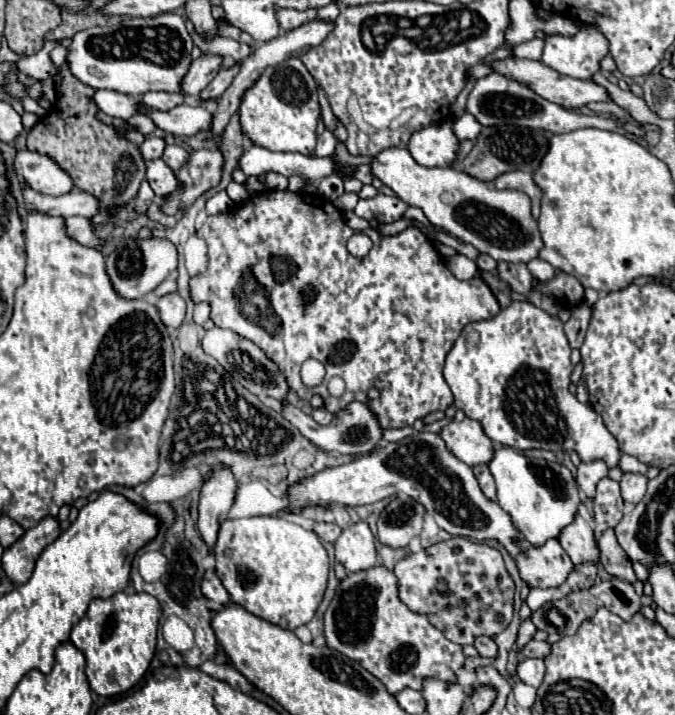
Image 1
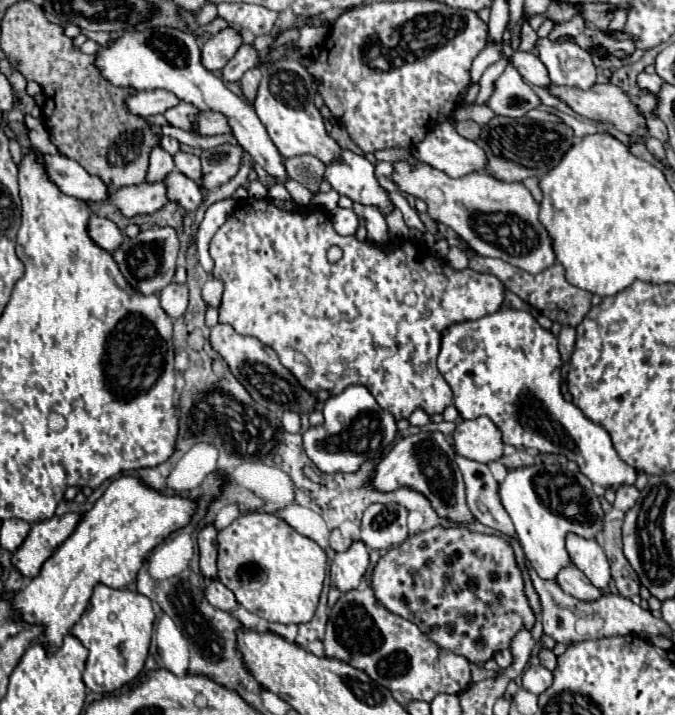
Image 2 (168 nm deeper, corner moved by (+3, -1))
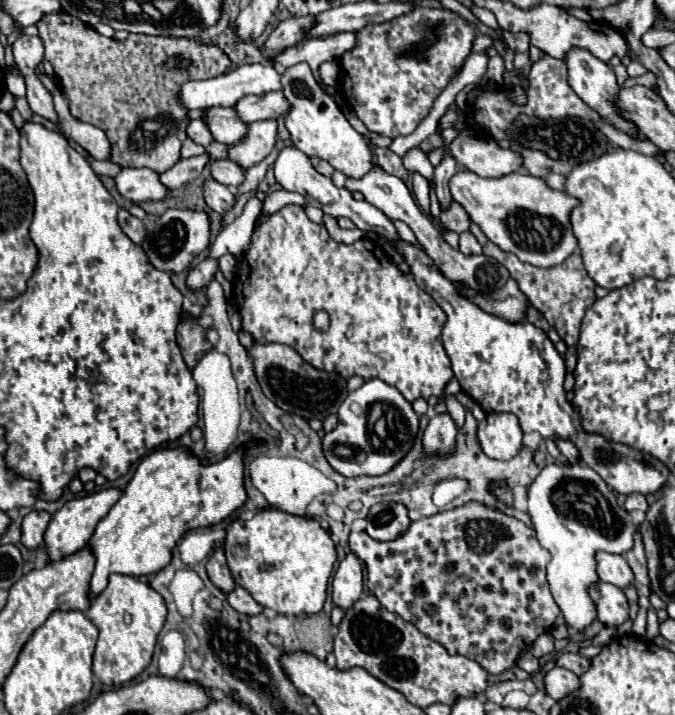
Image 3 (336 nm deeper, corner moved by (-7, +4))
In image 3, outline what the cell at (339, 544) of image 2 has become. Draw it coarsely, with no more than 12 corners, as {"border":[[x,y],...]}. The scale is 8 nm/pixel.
{"border":[[466,502],[350,534],[386,610],[488,674],[560,614],[548,552]]}

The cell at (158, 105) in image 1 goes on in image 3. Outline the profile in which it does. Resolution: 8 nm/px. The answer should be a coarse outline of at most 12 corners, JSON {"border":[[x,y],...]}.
{"border":[[208,108],[204,120],[216,142],[236,144],[248,126],[232,108]]}

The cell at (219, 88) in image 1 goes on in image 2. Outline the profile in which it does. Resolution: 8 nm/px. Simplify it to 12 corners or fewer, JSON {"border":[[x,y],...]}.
{"border":[[242,45],[222,69],[224,81],[240,81],[256,67],[258,53]]}

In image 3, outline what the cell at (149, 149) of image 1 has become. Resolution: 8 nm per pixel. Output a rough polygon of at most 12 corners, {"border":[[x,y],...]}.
{"border":[[192,120],[188,138],[196,144],[210,146],[214,142],[204,120]]}

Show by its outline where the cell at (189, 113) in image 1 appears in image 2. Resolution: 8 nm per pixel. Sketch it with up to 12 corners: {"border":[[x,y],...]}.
{"border":[[200,111],[194,133],[228,133],[228,121],[222,113]]}

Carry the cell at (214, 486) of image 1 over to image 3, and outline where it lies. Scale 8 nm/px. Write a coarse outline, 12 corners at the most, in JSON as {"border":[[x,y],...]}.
{"border":[[222,548],[206,564],[208,578],[224,594],[234,590]]}

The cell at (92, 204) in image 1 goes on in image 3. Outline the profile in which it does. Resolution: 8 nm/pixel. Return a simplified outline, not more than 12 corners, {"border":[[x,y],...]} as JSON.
{"border":[[208,154],[178,160],[164,174],[168,190],[192,182],[210,164]]}

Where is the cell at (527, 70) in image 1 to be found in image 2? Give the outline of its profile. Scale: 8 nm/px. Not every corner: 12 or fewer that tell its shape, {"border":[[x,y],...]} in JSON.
{"border":[[612,83],[548,93],[586,119],[646,137],[644,117]]}

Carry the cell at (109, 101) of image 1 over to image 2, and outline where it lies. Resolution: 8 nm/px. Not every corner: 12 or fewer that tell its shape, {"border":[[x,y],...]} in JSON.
{"border":[[138,91],[126,99],[132,115],[148,117],[176,105],[170,91]]}

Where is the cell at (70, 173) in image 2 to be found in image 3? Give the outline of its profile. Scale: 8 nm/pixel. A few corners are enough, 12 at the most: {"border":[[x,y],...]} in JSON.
{"border":[[122,168],[120,194],[132,202],[164,200],[168,188],[148,168]]}

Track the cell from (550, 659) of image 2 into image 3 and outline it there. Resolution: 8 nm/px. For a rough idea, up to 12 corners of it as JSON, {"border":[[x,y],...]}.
{"border":[[562,654],[558,666],[584,674],[590,658],[580,654]]}

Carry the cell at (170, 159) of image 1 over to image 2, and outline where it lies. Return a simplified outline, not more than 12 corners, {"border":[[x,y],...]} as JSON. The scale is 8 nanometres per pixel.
{"border":[[178,151],[174,165],[192,181],[200,181],[200,159]]}

